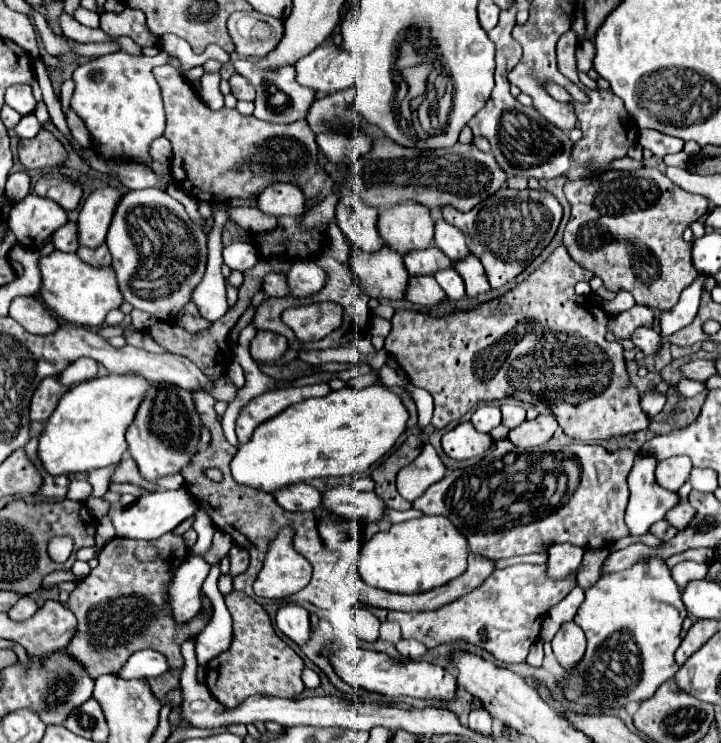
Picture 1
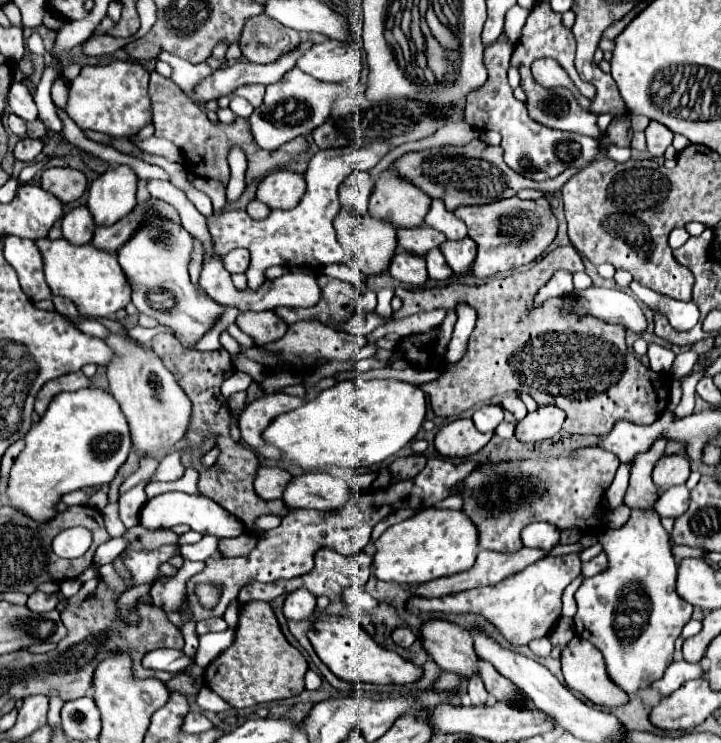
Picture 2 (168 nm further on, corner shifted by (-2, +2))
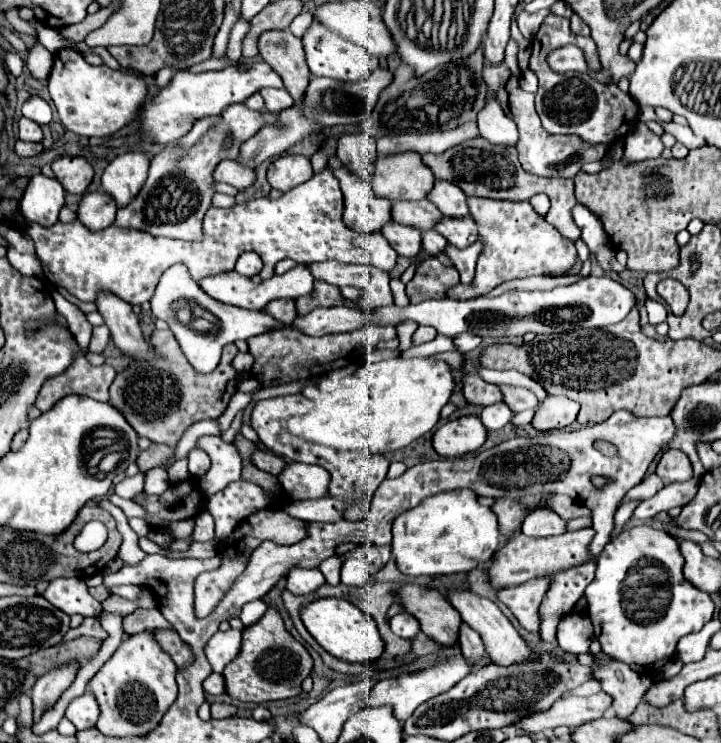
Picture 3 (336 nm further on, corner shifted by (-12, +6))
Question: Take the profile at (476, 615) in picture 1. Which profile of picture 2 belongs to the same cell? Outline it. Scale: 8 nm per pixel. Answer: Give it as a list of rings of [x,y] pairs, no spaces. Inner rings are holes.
[[[566,554],[566,556],[550,556],[542,558],[534,564],[530,564],[526,570],[514,574],[514,578],[506,578],[506,582],[500,582],[498,586],[486,586],[486,588],[474,588],[442,598],[412,598],[408,602],[410,610],[420,612],[470,612],[484,616],[490,620],[502,636],[512,646],[524,646],[534,638],[544,638],[552,626],[558,622],[562,614],[562,592],[564,588],[580,574],[580,556],[578,554]]]

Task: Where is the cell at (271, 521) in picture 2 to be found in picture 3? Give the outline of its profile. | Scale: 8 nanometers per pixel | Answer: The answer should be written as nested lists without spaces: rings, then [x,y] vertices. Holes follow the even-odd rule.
[[[290,462],[278,480],[290,500],[316,500],[328,496],[330,474],[320,466]]]

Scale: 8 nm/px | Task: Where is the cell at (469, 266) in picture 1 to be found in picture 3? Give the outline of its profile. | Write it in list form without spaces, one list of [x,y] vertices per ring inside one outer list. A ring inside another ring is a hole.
[[[442,218],[442,222],[436,226],[436,230],[456,248],[464,250],[472,246],[472,242],[480,240],[480,234],[476,230],[476,222],[472,218]]]

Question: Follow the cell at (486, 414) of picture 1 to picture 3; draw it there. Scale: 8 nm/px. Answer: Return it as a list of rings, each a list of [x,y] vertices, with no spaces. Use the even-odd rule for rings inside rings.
[[[496,402],[496,404],[484,406],[484,410],[480,414],[480,420],[482,420],[482,424],[488,430],[500,430],[500,428],[504,428],[510,422],[510,418],[512,418],[512,410],[504,402]]]

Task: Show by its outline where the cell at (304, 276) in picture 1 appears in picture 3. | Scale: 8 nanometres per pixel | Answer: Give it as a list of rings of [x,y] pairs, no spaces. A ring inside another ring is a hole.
[[[296,266],[292,270],[288,270],[286,274],[278,276],[274,274],[270,280],[262,280],[260,284],[254,284],[250,278],[244,278],[240,274],[232,272],[224,272],[224,274],[216,274],[216,276],[208,276],[200,280],[200,288],[212,296],[218,302],[224,304],[232,304],[232,306],[240,306],[240,308],[248,308],[248,310],[262,310],[268,302],[272,300],[280,300],[280,298],[300,298],[300,296],[308,296],[314,290],[314,278],[310,274],[310,270],[306,266]]]

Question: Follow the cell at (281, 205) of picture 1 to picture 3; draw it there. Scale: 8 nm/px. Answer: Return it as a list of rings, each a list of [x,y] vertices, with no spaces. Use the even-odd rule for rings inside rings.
[[[280,156],[276,162],[270,164],[268,168],[268,182],[274,190],[288,192],[306,180],[312,178],[312,166],[310,160],[304,156]]]

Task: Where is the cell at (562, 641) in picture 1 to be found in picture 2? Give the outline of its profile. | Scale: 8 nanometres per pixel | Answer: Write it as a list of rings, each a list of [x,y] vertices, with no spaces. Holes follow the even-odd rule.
[[[578,636],[562,652],[562,672],[564,672],[564,680],[568,688],[578,690],[582,696],[586,696],[596,706],[616,708],[616,706],[624,706],[630,700],[630,696],[620,686],[616,686],[612,678],[608,676],[602,652]]]

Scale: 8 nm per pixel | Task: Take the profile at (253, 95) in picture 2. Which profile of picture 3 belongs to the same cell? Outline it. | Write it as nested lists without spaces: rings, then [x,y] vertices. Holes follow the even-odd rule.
[[[264,88],[264,90],[260,90],[260,94],[266,100],[266,110],[270,110],[270,112],[280,112],[294,104],[292,96],[284,88]]]

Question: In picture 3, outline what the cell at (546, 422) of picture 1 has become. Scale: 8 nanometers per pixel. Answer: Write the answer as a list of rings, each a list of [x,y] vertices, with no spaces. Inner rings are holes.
[[[548,396],[532,418],[532,426],[538,432],[550,432],[570,426],[578,416],[578,402],[564,396]]]

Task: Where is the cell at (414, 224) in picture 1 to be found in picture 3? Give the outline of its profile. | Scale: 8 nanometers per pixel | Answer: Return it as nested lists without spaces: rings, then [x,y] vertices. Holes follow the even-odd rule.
[[[416,152],[378,156],[372,172],[372,188],[376,196],[392,202],[418,202],[428,198],[436,178]]]

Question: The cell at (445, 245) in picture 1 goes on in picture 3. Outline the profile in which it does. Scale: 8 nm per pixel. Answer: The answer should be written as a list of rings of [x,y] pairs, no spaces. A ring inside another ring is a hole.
[[[436,180],[432,192],[428,194],[428,200],[434,202],[436,208],[448,218],[464,218],[470,214],[466,196],[458,186],[452,186],[452,182]]]

